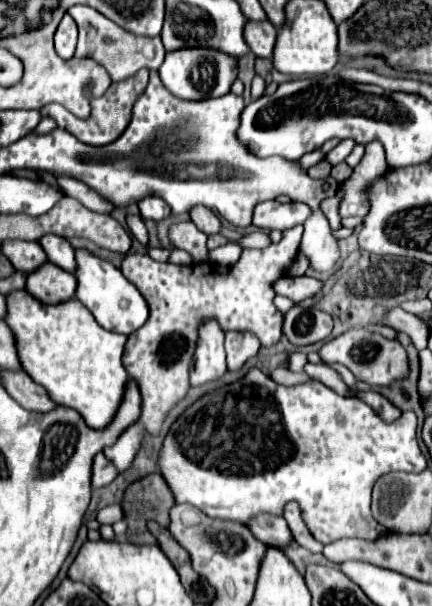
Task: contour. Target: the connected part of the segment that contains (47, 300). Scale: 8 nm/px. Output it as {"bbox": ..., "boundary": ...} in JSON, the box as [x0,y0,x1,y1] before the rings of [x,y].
{"bbox":[26,262,76,304],"boundary":[[[46,262],[40,270],[28,274],[26,292],[44,304],[62,304],[74,298],[76,294],[76,276],[60,270],[56,264]]]}

